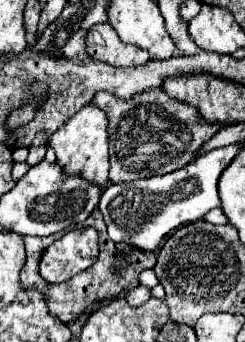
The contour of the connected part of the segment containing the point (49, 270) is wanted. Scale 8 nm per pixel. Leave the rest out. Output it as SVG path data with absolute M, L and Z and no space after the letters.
M72 229L45 250L40 261L40 274L47 282L59 284L94 265L96 257L96 229Z

